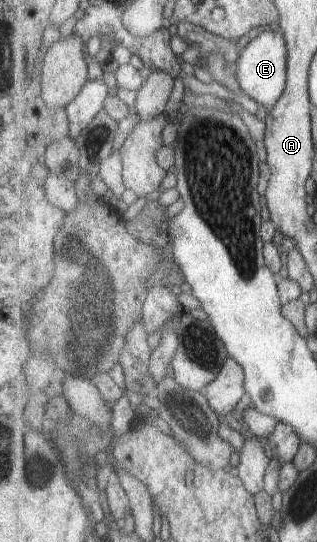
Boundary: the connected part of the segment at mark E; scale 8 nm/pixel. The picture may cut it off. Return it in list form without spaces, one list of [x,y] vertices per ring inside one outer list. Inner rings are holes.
[[[267,28],[250,42],[236,65],[240,83],[246,93],[268,110],[273,108],[286,91],[289,83],[289,45],[284,31]]]

